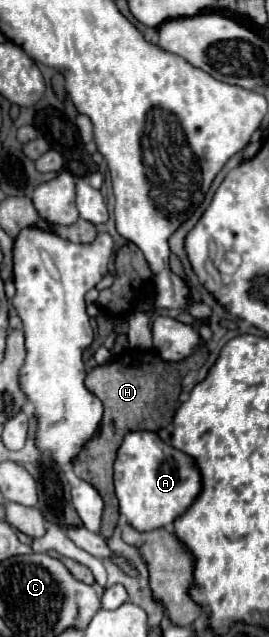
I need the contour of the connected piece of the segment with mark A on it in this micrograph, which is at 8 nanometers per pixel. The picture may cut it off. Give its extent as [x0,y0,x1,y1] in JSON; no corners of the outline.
[115,431,201,531]

